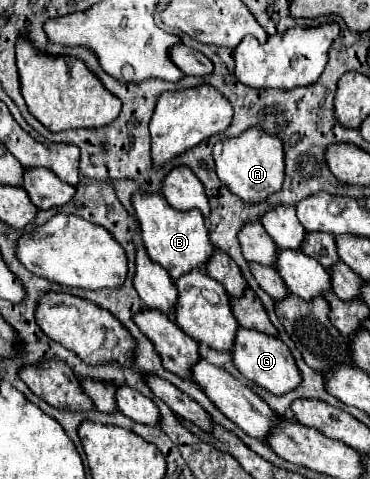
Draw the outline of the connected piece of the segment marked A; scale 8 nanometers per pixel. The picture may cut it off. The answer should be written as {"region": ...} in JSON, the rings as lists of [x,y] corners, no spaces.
{"region":[[[247,129],[241,137],[231,137],[219,141],[213,147],[213,159],[217,165],[217,175],[221,183],[245,203],[259,203],[277,193],[283,185],[285,163],[283,163],[283,145],[279,137],[261,133],[259,129]]]}

